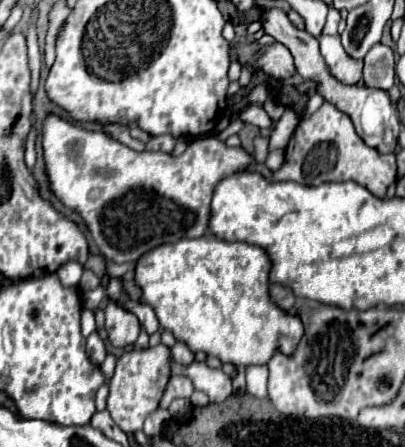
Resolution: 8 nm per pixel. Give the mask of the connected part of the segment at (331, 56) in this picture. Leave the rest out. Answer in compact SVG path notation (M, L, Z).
M321 36L321 56L341 84L357 84L363 78L363 60L353 60L341 46L339 36Z

